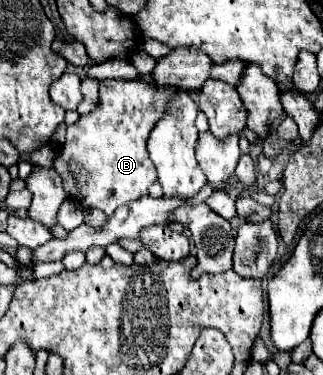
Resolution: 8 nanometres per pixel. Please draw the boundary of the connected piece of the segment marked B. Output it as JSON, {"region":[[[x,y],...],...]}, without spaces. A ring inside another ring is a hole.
{"region":[[[142,80],[100,82],[98,106],[68,126],[66,142],[54,160],[54,168],[60,172],[64,188],[74,202],[112,216],[118,206],[148,194],[148,186],[156,182],[156,168],[148,158],[146,142],[174,92],[172,86],[158,88]]]}

